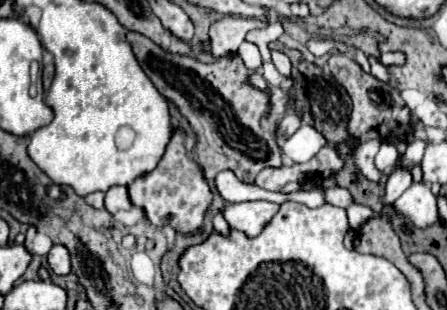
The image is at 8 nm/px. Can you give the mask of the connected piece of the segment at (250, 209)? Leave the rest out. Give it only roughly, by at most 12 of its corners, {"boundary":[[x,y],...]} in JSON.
{"boundary":[[270,201],[228,205],[232,229],[256,237],[276,215]]}

